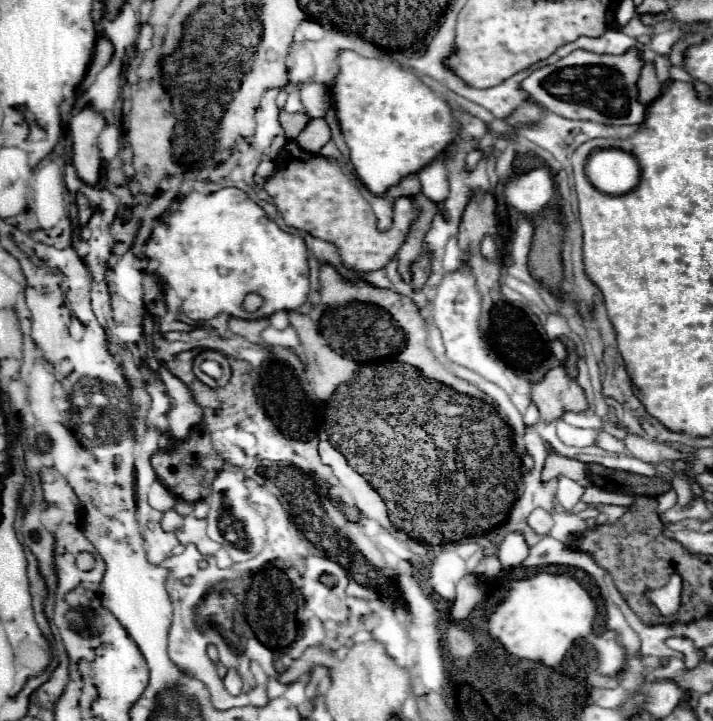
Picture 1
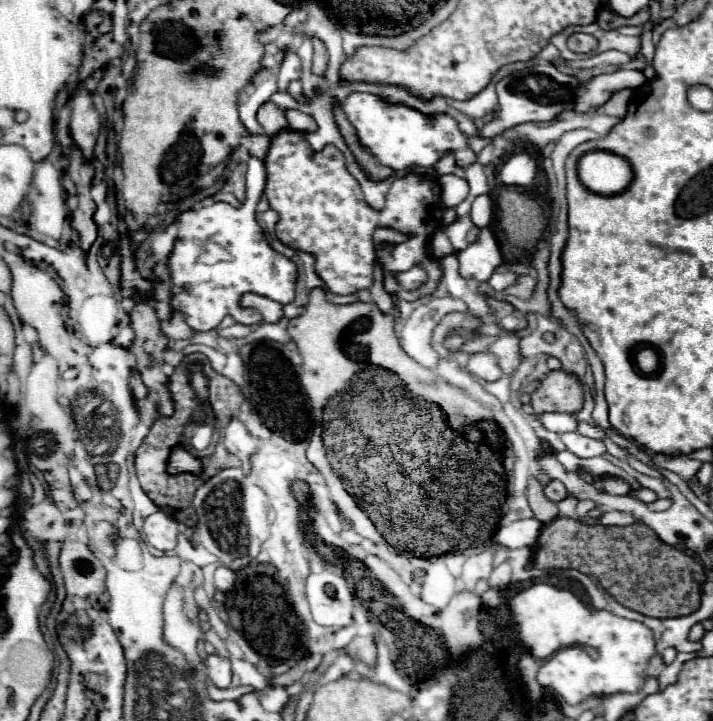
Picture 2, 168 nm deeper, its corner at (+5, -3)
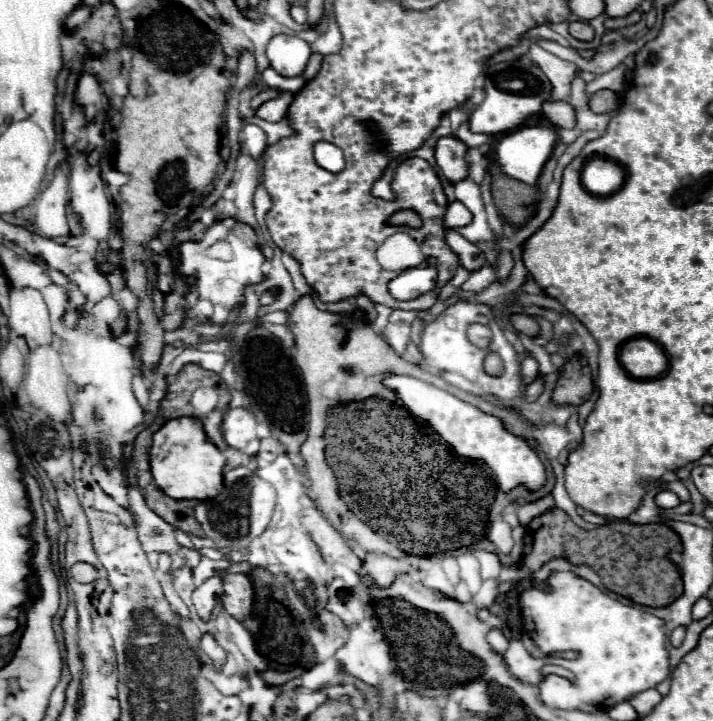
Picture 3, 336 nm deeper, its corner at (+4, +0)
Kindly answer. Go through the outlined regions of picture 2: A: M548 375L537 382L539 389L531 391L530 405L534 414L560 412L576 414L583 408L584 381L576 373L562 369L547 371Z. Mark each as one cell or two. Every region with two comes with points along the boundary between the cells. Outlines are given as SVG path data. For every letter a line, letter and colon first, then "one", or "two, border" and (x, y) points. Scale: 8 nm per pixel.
A: one

